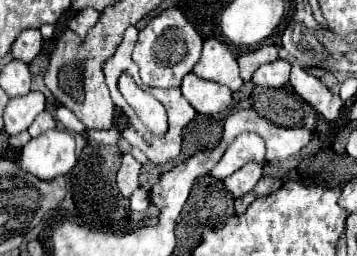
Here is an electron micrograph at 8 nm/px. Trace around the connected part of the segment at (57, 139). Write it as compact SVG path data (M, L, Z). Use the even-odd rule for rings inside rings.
M46 130L44 134L32 138L20 154L22 170L42 178L52 180L56 176L68 174L76 164L74 136L68 130Z

